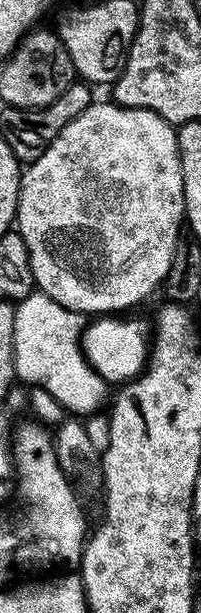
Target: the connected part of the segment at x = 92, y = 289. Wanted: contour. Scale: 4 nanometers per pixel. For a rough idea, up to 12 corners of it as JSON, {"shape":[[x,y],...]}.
{"shape":[[92,102],[23,171],[37,291],[122,314],[184,228],[175,125]]}

